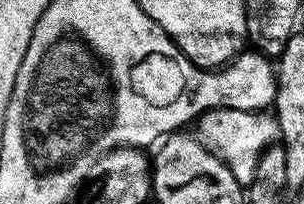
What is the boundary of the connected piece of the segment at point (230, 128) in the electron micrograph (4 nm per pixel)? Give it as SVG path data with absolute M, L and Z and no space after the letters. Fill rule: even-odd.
M208 110L197 119L197 137L207 149L212 150L233 172L240 186L246 188L257 172L263 151L280 141L279 119L271 112L257 110Z

